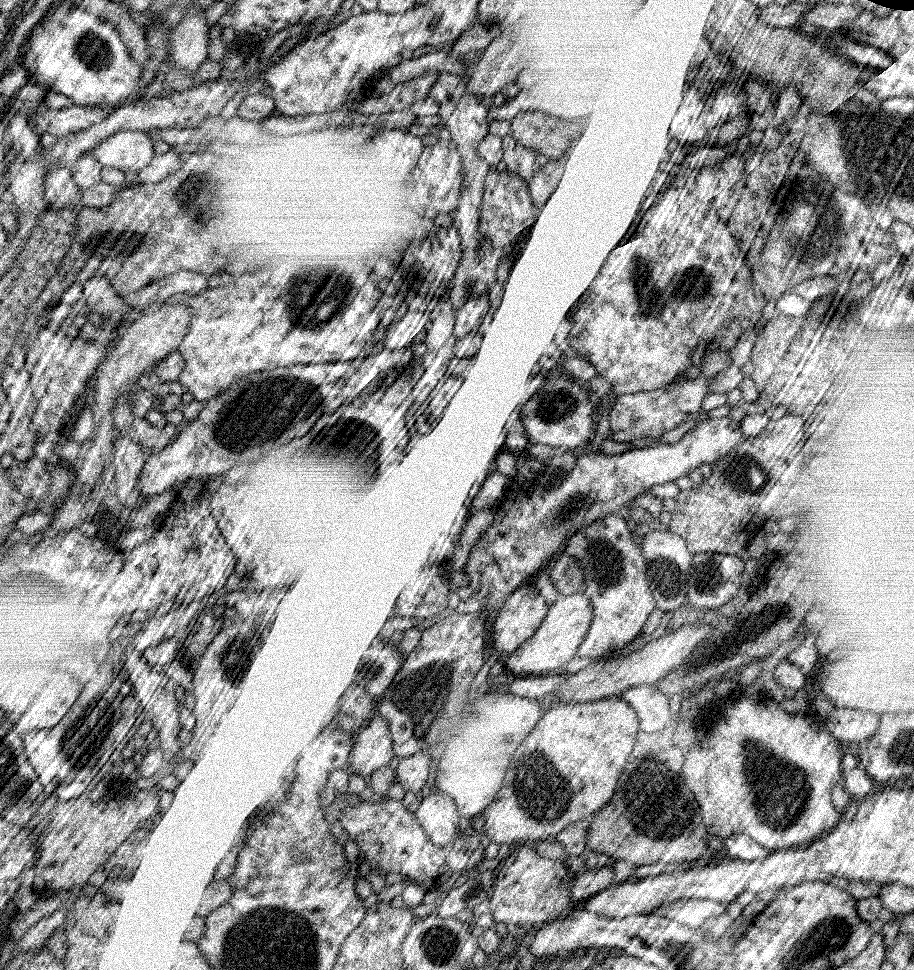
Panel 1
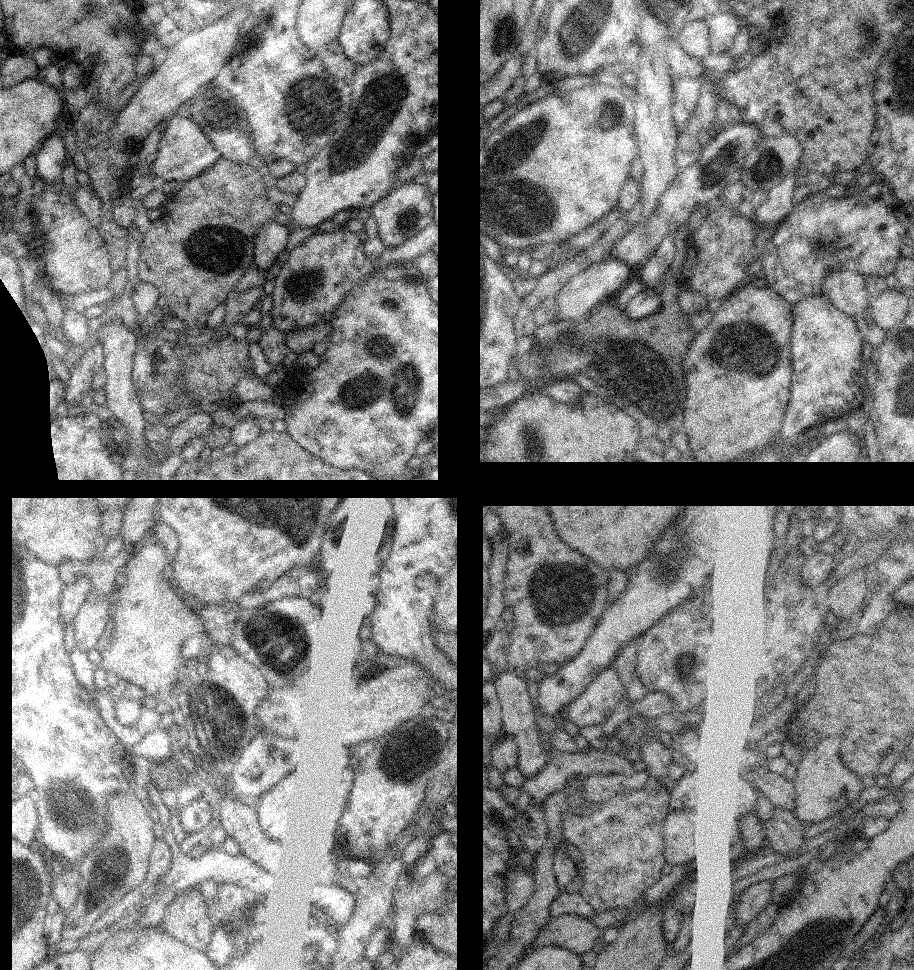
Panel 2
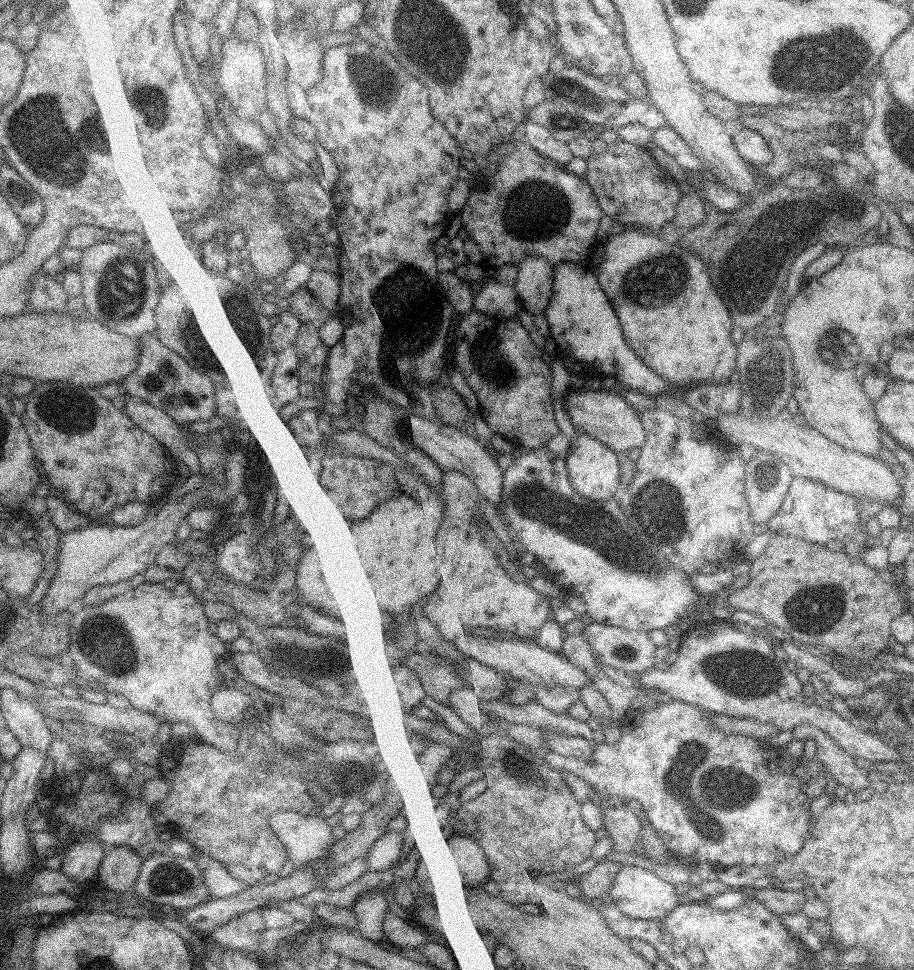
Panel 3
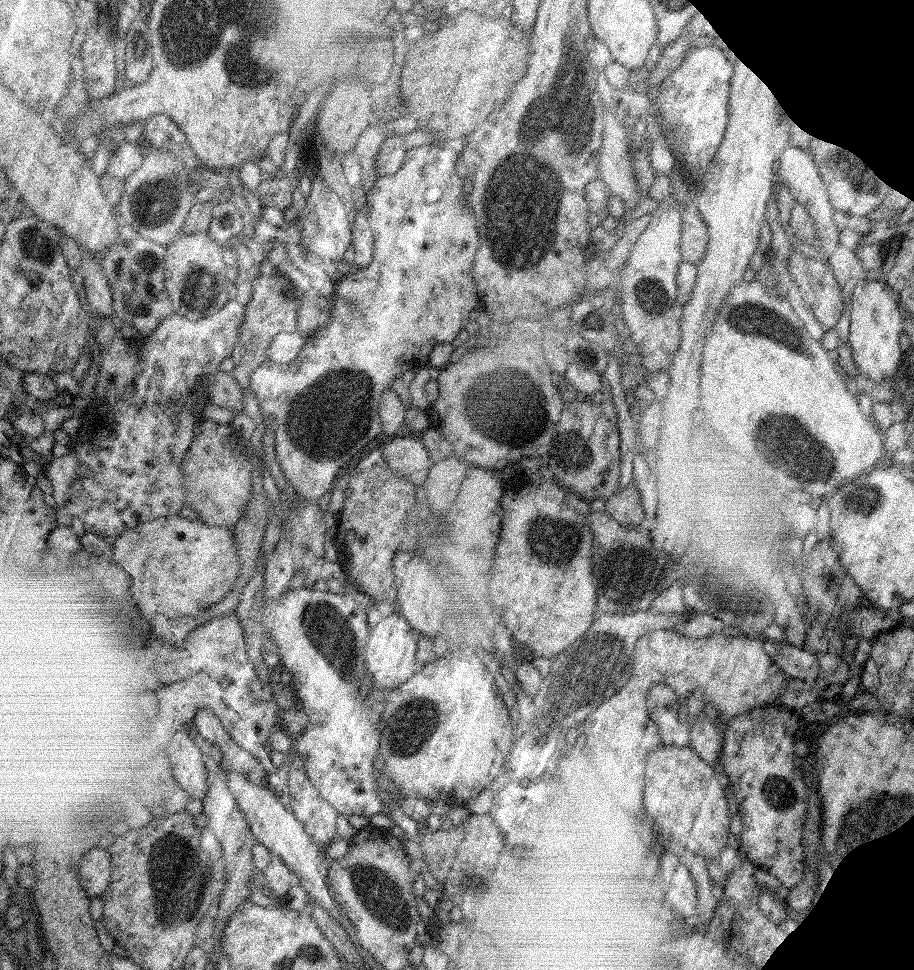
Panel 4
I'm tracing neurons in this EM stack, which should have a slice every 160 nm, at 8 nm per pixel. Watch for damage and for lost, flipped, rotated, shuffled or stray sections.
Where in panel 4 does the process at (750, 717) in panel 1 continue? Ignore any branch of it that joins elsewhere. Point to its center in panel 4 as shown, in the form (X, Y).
(734, 674)

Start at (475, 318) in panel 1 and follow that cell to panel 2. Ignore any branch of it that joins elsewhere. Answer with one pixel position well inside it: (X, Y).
(519, 720)

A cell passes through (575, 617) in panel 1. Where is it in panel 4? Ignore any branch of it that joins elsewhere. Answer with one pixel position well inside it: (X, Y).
(425, 601)

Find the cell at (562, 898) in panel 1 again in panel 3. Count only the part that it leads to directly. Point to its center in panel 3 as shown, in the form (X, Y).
(631, 190)

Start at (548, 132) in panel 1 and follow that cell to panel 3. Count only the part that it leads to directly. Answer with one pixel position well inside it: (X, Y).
(595, 884)

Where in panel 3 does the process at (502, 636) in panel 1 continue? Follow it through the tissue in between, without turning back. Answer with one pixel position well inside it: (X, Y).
(592, 468)

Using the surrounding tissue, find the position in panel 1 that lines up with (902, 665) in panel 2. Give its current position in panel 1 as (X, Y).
(146, 235)

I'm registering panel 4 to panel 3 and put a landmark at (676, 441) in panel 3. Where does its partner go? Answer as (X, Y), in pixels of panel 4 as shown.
(476, 674)

